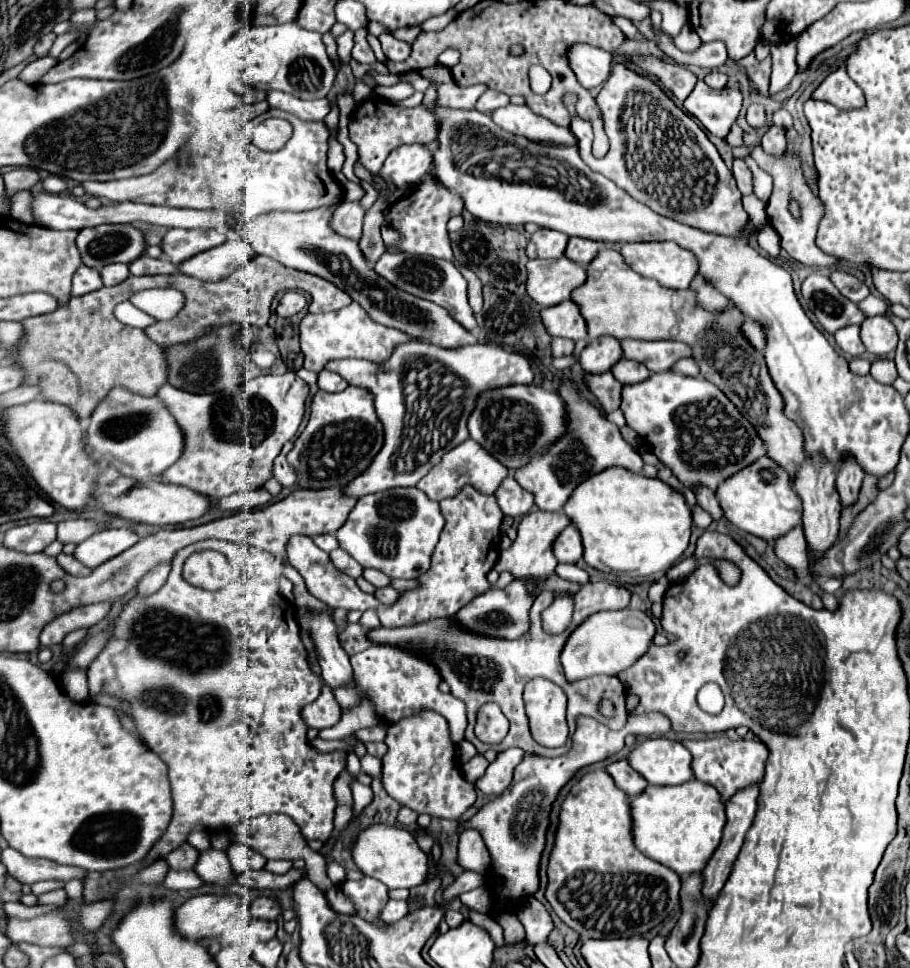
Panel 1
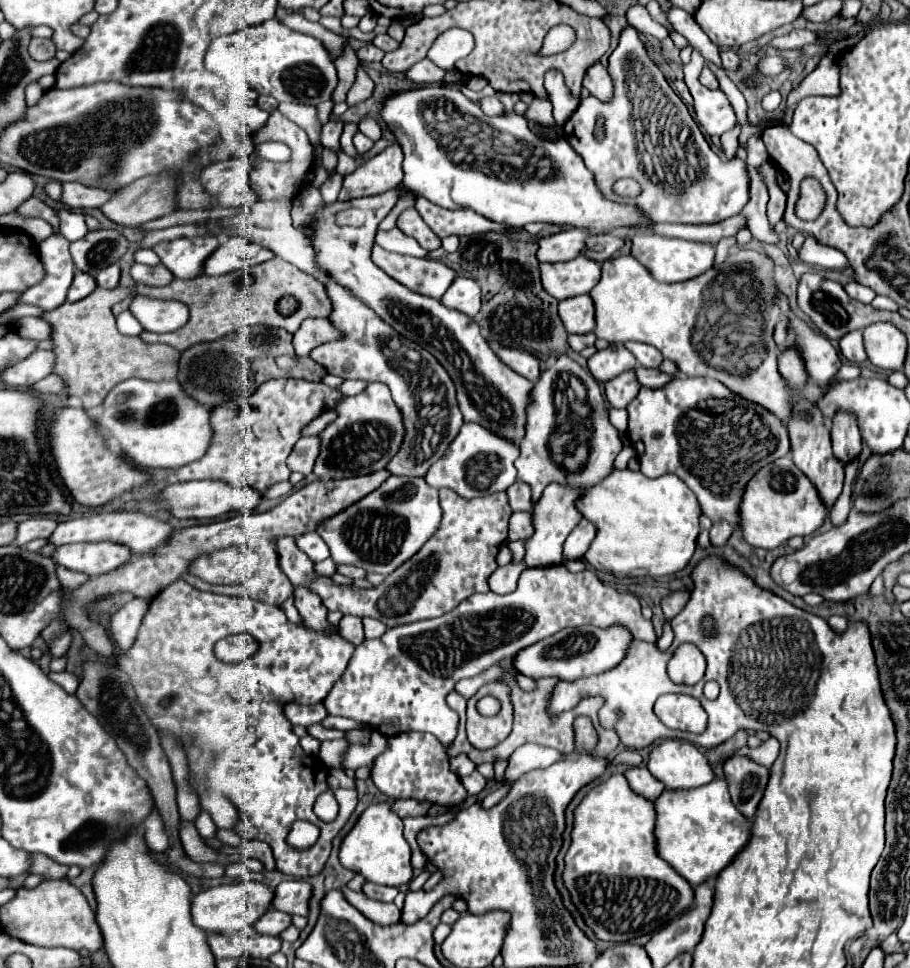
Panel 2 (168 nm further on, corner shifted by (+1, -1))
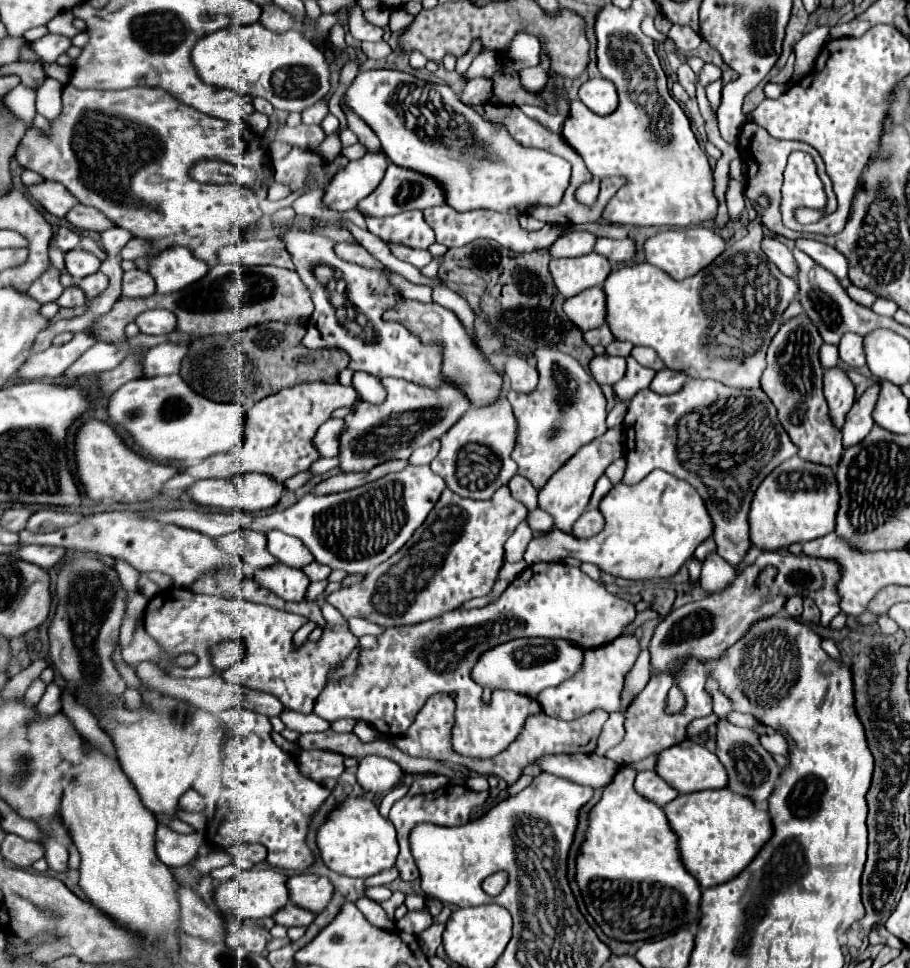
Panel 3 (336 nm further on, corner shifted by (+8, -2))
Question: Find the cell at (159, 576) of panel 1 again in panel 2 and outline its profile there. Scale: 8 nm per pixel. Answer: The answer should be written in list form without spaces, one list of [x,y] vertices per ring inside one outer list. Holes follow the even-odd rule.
[[[135,597],[127,605],[123,605],[115,615],[111,615],[109,631],[119,649],[125,651],[127,647],[131,647],[139,631],[139,623],[147,613],[147,609],[149,609],[149,601],[143,597]]]

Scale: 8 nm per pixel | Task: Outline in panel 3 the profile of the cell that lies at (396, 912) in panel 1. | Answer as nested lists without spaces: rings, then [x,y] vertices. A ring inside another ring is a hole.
[[[360,898],[356,902],[356,906],[360,908],[360,912],[368,918],[370,924],[374,924],[376,928],[390,928],[390,920],[386,918],[386,912],[382,910],[382,906],[370,898]]]

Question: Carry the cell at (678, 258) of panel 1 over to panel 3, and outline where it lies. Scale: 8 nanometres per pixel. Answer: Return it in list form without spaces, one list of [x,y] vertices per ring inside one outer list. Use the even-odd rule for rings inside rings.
[[[692,226],[692,228],[676,228],[676,230],[666,230],[666,232],[660,232],[652,238],[646,240],[644,244],[644,250],[646,250],[646,260],[668,272],[668,276],[676,278],[676,280],[684,280],[696,272],[700,272],[702,268],[706,268],[708,264],[712,264],[712,260],[716,260],[726,248],[726,242],[724,238],[714,232],[712,228],[708,226]]]

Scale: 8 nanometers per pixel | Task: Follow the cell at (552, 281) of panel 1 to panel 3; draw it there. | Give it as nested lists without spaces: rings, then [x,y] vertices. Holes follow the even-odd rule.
[[[592,252],[578,258],[554,258],[550,272],[560,294],[570,298],[592,286],[602,286],[612,272],[612,264],[606,256]]]

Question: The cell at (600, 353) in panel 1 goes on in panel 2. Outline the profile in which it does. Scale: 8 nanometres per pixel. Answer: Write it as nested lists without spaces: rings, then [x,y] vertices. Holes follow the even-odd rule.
[[[609,345],[607,349],[601,349],[589,357],[589,371],[601,383],[623,371],[631,371],[635,365],[637,359],[623,345]]]

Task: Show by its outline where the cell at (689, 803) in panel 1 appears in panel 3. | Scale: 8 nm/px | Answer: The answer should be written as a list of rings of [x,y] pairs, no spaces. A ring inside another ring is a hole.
[[[728,788],[680,794],[672,804],[664,806],[664,812],[678,834],[684,866],[702,888],[736,878],[772,836],[770,814],[758,810],[748,796],[740,796]]]

